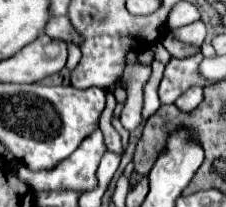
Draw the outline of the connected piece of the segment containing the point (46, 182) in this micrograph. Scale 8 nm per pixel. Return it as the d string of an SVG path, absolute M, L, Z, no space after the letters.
M95 130L67 160L63 160L55 168L47 172L31 172L31 168L21 166L16 174L33 191L93 190L93 186L97 184L95 172L105 150L107 148L103 142L103 134L101 130Z

